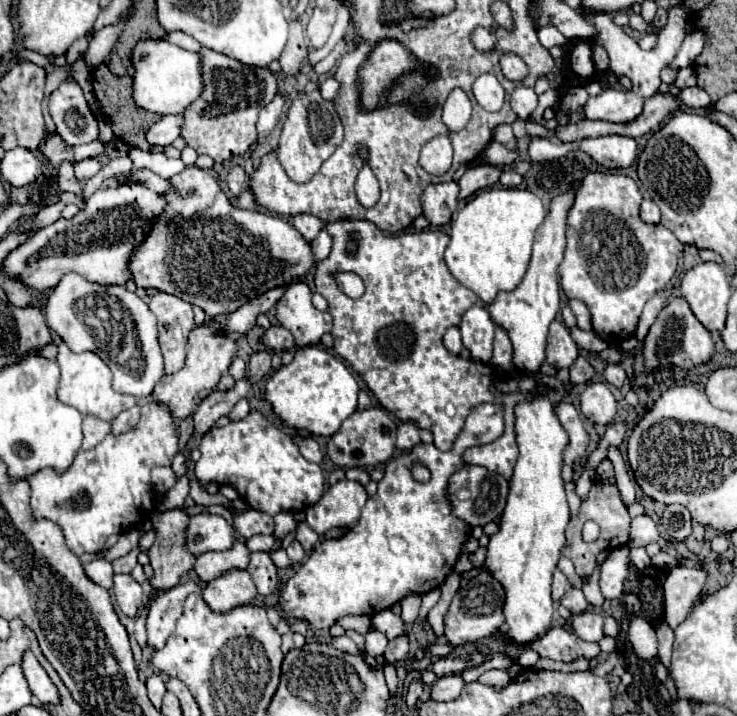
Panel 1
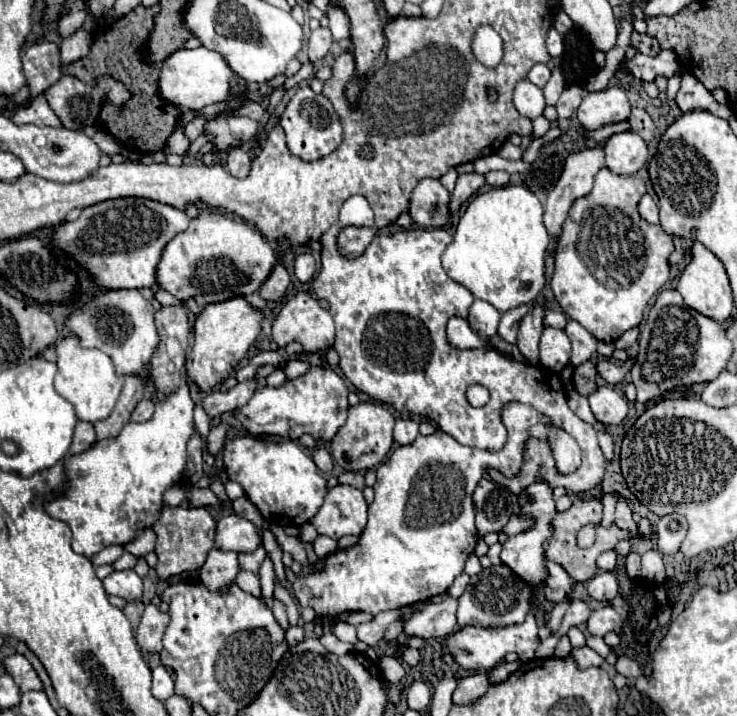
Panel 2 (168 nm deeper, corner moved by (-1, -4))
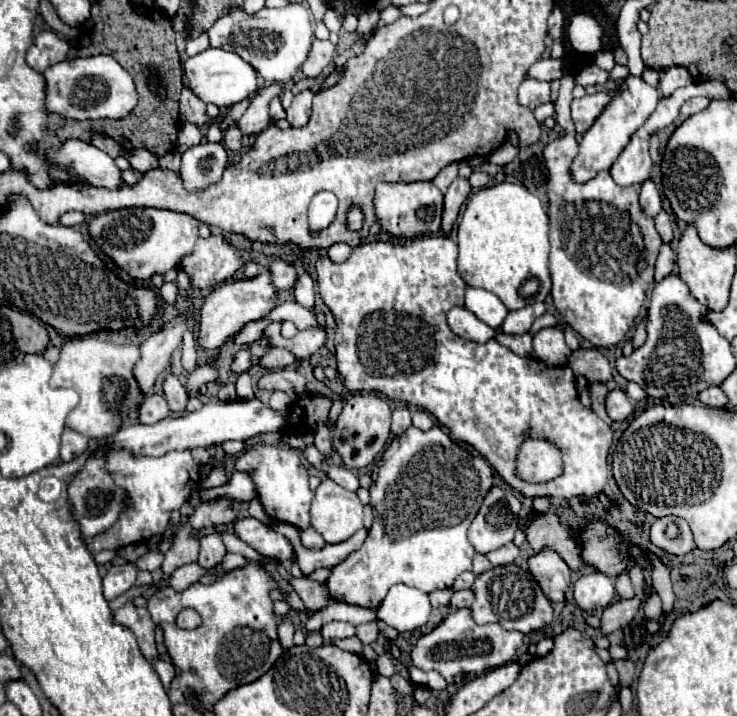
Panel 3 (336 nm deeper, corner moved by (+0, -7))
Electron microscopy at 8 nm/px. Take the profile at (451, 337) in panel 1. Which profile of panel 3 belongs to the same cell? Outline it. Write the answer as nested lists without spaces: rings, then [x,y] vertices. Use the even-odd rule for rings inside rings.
[[[454,307],[448,311],[448,327],[458,337],[476,341],[476,343],[486,343],[486,341],[494,339],[494,335],[496,335],[496,331],[492,327],[488,327],[486,323],[476,319],[476,315],[464,307]]]

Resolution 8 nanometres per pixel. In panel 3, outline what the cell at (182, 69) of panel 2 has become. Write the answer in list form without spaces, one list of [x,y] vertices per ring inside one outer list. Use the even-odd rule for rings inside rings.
[[[206,49],[182,63],[184,71],[184,83],[194,91],[198,99],[204,103],[214,103],[218,107],[230,107],[242,99],[246,99],[250,93],[258,89],[258,77],[254,75],[254,69],[242,61],[232,51],[224,49]]]

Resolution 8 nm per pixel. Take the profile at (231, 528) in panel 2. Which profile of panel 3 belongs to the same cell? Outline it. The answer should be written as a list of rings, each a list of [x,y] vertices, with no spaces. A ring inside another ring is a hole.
[[[246,517],[246,519],[236,519],[234,521],[234,533],[238,539],[254,547],[258,553],[266,557],[274,557],[278,561],[286,561],[292,555],[292,545],[288,543],[286,537],[270,529],[268,525],[260,523],[258,519]]]

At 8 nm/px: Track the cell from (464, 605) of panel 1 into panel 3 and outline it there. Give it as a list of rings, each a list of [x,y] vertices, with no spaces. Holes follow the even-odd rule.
[[[508,565],[506,567],[492,567],[484,573],[480,573],[472,585],[474,593],[474,603],[470,607],[472,619],[478,625],[486,623],[498,623],[504,629],[514,629],[522,633],[532,633],[542,629],[552,621],[552,607],[542,589],[538,587],[536,579],[530,575],[530,571],[518,567],[518,565]]]

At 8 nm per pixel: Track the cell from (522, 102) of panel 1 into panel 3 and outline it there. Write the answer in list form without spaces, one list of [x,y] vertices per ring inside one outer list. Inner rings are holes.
[[[524,79],[518,87],[518,103],[536,109],[538,105],[544,105],[550,101],[550,83],[536,81],[536,79]]]

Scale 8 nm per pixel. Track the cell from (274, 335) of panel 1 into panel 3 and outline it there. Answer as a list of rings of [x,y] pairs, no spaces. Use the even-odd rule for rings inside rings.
[[[270,347],[266,351],[266,355],[260,359],[260,365],[264,369],[282,369],[282,367],[288,367],[296,361],[296,357],[286,351],[286,349],[280,349],[280,347]]]

